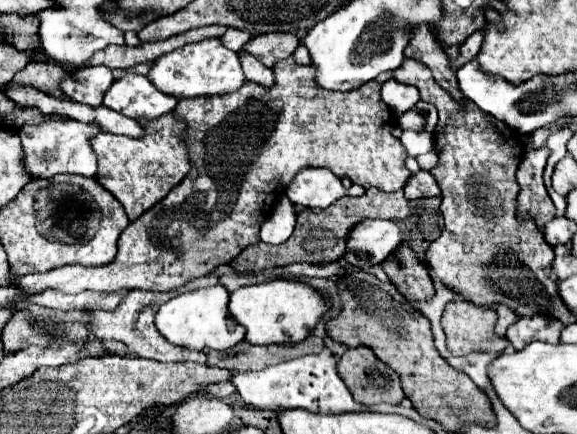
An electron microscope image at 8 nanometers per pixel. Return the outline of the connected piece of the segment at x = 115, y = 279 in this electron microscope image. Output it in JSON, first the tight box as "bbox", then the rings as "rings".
{"bbox":[18,57,410,295],"rings":[[[286,57],[282,61],[278,61],[278,65],[274,65],[274,75],[276,75],[276,81],[274,81],[274,87],[262,87],[254,81],[246,81],[238,91],[234,93],[226,93],[226,95],[214,95],[214,97],[198,97],[198,99],[182,99],[178,101],[176,109],[174,109],[174,115],[178,119],[184,119],[186,123],[186,129],[184,129],[184,143],[188,147],[188,157],[190,157],[190,171],[188,175],[182,179],[182,183],[178,187],[174,187],[160,203],[156,203],[152,209],[148,209],[146,213],[142,213],[134,223],[128,225],[128,229],[124,229],[124,233],[120,235],[118,239],[118,255],[114,257],[112,263],[104,265],[104,267],[80,267],[80,265],[66,265],[66,267],[58,267],[58,269],[52,269],[52,271],[46,271],[46,273],[38,273],[38,275],[22,275],[18,277],[18,287],[22,289],[22,293],[30,293],[30,295],[38,295],[38,293],[44,293],[48,289],[56,289],[56,291],[62,291],[62,293],[80,293],[84,289],[90,289],[90,291],[120,291],[120,289],[150,289],[150,291],[170,291],[170,289],[176,289],[176,287],[182,287],[184,283],[196,279],[196,277],[202,277],[202,275],[208,275],[212,273],[218,265],[228,265],[234,257],[240,255],[240,251],[248,245],[254,245],[260,241],[258,237],[258,231],[260,231],[260,225],[262,221],[266,221],[266,217],[270,217],[270,209],[274,209],[274,201],[278,199],[278,195],[282,195],[282,191],[286,189],[286,185],[296,177],[296,173],[300,173],[302,169],[308,169],[308,167],[320,167],[320,169],[330,169],[336,177],[348,177],[352,183],[356,185],[362,185],[364,189],[368,187],[378,187],[382,191],[398,191],[404,187],[406,179],[410,177],[410,171],[406,169],[404,165],[404,159],[406,159],[406,153],[402,153],[402,145],[400,145],[400,139],[396,139],[392,135],[392,129],[398,127],[398,119],[394,117],[394,113],[390,113],[390,107],[382,101],[380,97],[380,89],[382,89],[382,81],[386,81],[390,77],[390,73],[386,75],[380,75],[376,77],[374,81],[368,81],[366,85],[354,89],[354,91],[328,91],[328,89],[318,89],[318,83],[314,81],[314,65],[298,65],[294,61],[294,57]]]}

